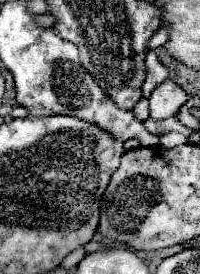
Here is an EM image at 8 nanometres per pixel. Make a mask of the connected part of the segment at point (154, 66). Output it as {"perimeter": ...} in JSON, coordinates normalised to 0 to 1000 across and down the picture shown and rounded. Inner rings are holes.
{"perimeter":[[[775,182],[735,190],[725,234],[735,234],[735,285],[725,285],[705,328],[715,328],[715,350],[745,350],[755,328],[845,277],[845,248],[825,234],[805,234],[805,219],[795,219],[795,204],[785,204]]]}

